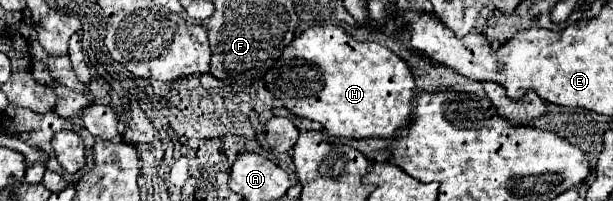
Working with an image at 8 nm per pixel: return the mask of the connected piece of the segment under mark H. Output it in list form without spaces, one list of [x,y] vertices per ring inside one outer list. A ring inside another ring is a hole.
[[[313,25],[309,27],[307,31],[303,31],[299,37],[295,37],[291,41],[291,45],[287,49],[283,49],[279,61],[275,61],[275,65],[265,73],[265,85],[267,89],[283,101],[283,107],[287,111],[291,111],[293,115],[297,117],[305,117],[305,119],[311,119],[311,121],[317,121],[323,125],[323,129],[327,131],[327,135],[331,137],[351,137],[351,139],[363,139],[363,137],[391,137],[397,129],[401,127],[407,127],[409,125],[409,113],[411,113],[411,99],[415,97],[415,79],[413,79],[413,73],[409,69],[409,65],[399,59],[393,51],[389,51],[387,47],[379,45],[379,43],[371,43],[371,41],[355,41],[353,37],[349,37],[341,27],[337,25]]]

